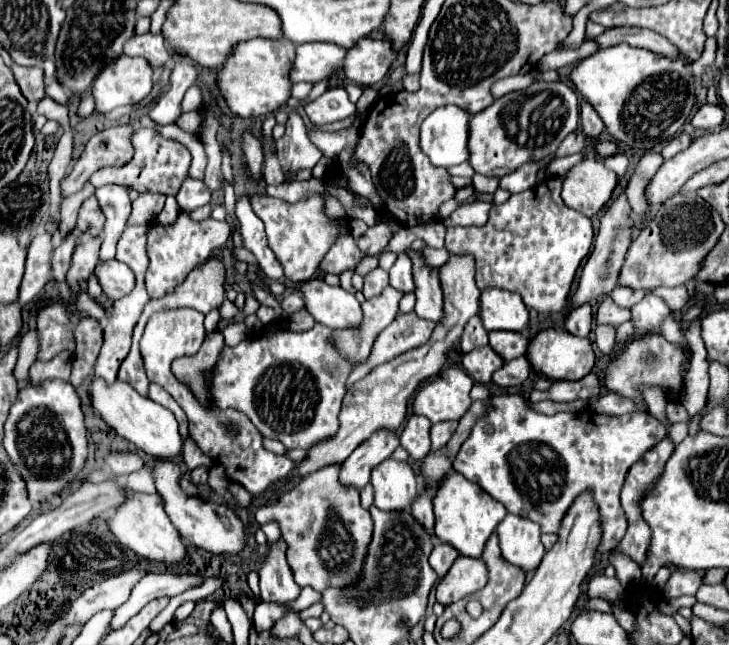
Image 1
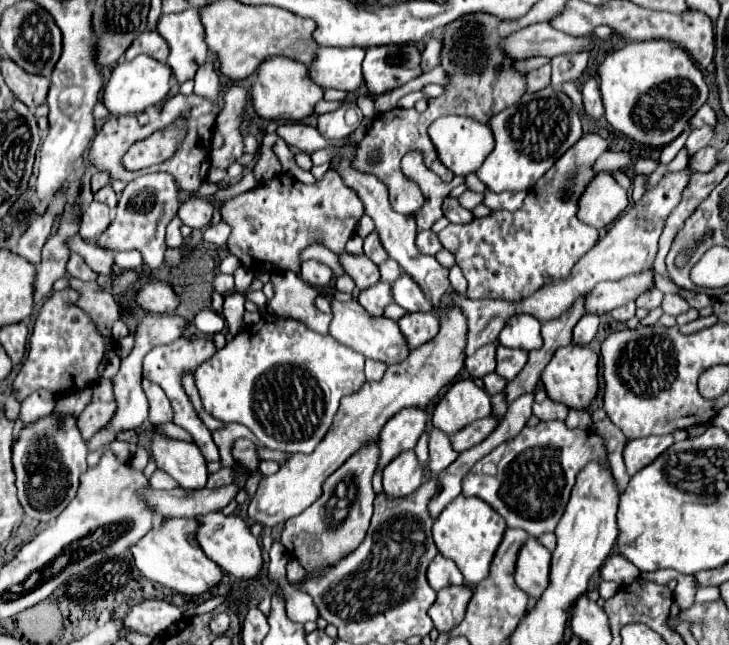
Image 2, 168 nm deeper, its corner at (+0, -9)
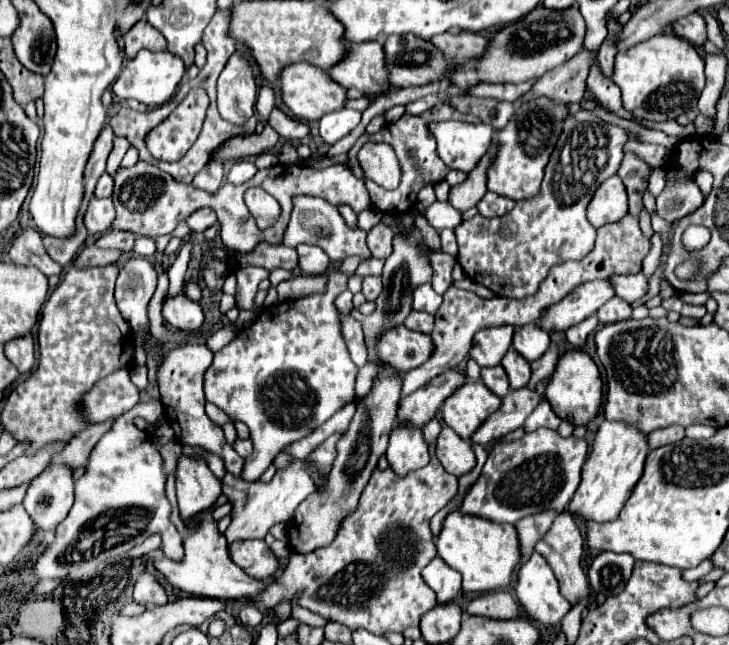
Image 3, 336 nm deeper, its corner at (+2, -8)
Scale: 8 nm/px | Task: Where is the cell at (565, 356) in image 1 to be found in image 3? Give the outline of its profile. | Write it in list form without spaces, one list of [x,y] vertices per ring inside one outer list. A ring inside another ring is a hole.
[[[572,351],[560,357],[558,369],[554,371],[548,387],[546,387],[546,399],[550,401],[554,413],[572,423],[572,425],[588,425],[600,411],[602,405],[602,379],[598,373],[596,363],[592,357],[584,351]]]

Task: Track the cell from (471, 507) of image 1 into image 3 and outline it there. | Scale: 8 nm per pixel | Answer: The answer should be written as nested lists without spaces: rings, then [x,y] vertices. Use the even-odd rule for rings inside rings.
[[[458,511],[446,517],[436,547],[438,555],[462,573],[462,589],[470,593],[508,589],[512,585],[512,571],[522,557],[514,525],[492,525],[492,521],[482,521],[480,517],[474,521],[474,517],[462,517]]]

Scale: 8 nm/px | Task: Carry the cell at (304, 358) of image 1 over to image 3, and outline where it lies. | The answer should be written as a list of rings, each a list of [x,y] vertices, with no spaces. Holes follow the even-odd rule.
[[[328,269],[326,275],[328,283],[324,293],[266,307],[250,327],[238,331],[232,343],[214,355],[214,361],[206,371],[206,399],[218,405],[232,421],[244,421],[250,429],[254,453],[246,459],[246,469],[242,473],[242,479],[246,481],[256,481],[268,469],[272,457],[276,457],[290,443],[312,433],[316,427],[326,423],[340,407],[354,399],[358,367],[350,359],[348,347],[340,331],[340,313],[334,305],[334,299],[342,291],[346,291],[348,277],[340,269]]]

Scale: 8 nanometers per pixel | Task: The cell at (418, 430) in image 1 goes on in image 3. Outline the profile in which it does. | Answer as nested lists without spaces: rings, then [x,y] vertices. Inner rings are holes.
[[[444,425],[436,441],[436,457],[448,473],[462,477],[476,465],[476,455],[470,445],[470,441],[462,441],[462,437],[458,437],[448,425]]]

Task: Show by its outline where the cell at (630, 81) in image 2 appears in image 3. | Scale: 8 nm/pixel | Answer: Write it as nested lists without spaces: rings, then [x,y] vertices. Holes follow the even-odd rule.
[[[660,33],[654,35],[648,41],[642,41],[634,47],[630,47],[626,53],[618,53],[616,55],[616,63],[614,63],[614,75],[612,75],[614,83],[620,87],[622,91],[622,103],[628,111],[632,111],[636,117],[640,119],[650,119],[650,121],[668,121],[668,119],[676,119],[678,115],[690,111],[696,107],[696,101],[706,85],[706,77],[704,77],[704,61],[698,53],[698,49],[682,39],[676,37],[674,33]]]

